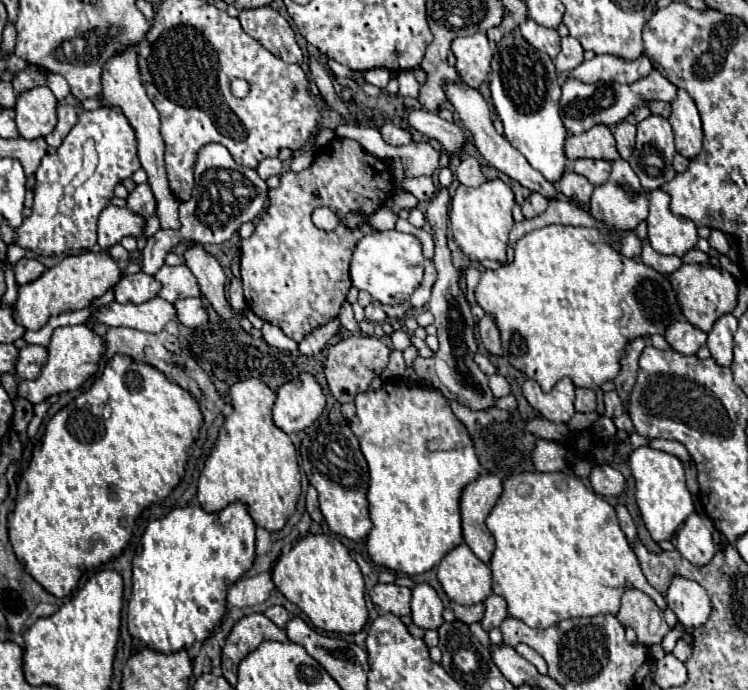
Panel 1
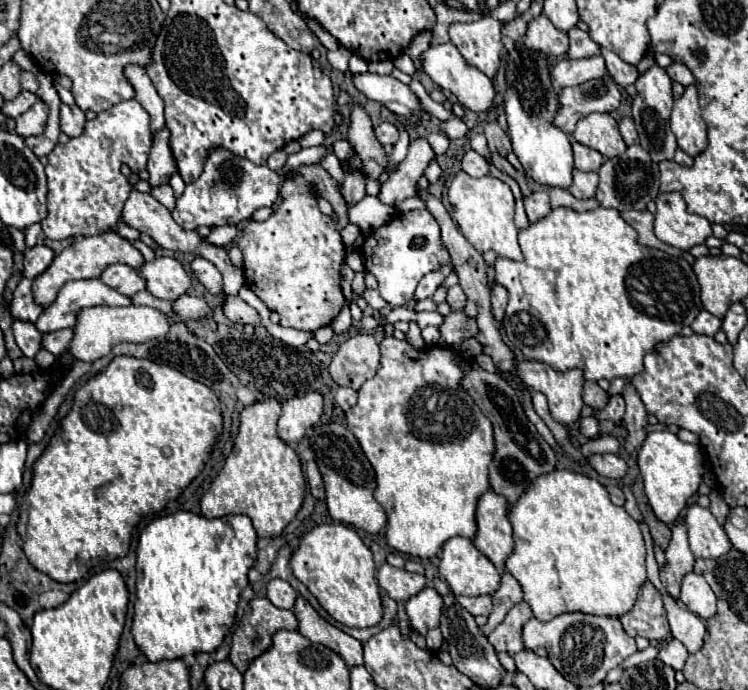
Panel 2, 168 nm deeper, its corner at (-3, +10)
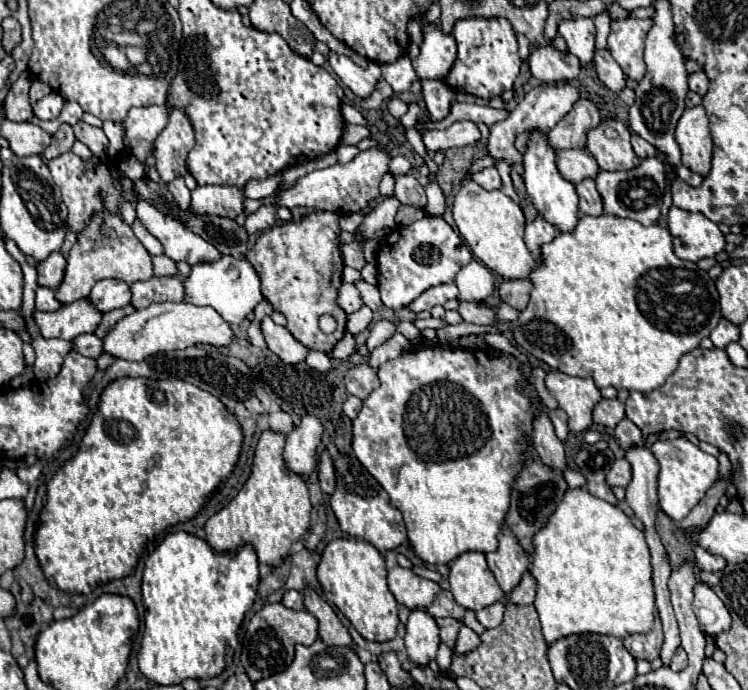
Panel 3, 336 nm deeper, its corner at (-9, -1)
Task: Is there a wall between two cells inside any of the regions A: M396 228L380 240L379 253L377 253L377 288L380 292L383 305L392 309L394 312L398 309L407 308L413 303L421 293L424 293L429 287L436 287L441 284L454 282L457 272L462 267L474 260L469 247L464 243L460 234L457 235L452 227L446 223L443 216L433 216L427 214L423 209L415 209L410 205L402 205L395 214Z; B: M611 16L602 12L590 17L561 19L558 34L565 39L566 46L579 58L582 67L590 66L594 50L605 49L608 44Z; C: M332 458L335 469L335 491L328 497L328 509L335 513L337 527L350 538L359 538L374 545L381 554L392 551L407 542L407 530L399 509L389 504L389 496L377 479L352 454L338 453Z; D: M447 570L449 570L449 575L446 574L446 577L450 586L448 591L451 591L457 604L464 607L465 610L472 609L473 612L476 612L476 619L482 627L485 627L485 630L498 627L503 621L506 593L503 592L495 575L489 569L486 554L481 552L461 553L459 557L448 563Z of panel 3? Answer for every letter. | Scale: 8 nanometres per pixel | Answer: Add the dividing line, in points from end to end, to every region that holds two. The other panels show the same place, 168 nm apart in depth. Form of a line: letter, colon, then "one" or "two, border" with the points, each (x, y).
A: two, border (426, 214), (409, 224), (397, 226)
B: two, border (592, 18), (592, 23), (595, 27), (595, 48)
C: one
D: two, border (504, 601), (498, 600), (480, 608), (476, 612)

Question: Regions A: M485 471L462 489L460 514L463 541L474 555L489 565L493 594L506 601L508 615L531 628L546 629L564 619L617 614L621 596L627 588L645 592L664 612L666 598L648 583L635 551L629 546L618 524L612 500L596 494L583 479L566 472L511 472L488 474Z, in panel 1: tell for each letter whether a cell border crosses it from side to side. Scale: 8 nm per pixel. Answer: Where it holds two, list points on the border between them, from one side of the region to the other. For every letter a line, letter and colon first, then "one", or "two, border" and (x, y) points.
A: two, border (502, 476), (502, 491), (484, 521), (494, 541), (489, 564)

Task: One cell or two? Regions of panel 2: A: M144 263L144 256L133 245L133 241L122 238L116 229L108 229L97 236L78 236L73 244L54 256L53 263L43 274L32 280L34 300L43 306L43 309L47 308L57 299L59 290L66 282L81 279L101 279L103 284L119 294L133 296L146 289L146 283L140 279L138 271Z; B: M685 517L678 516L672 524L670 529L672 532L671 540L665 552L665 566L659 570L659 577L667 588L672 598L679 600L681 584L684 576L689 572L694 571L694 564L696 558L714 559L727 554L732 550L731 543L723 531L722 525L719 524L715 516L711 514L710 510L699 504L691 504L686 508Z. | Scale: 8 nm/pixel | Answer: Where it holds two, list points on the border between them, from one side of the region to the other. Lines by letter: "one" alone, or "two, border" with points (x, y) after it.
A: two, border (137, 269), (118, 262), (111, 263), (99, 273), (99, 278)
B: two, border (685, 517), (687, 541), (690, 551), (695, 558)

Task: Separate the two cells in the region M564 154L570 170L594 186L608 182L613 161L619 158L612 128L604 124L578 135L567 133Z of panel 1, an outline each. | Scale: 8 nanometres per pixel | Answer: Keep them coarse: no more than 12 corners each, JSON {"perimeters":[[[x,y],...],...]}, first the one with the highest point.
{"perimeters":[[[596,124],[567,133],[568,164],[579,159],[616,161],[612,128]],[[579,159],[570,170],[594,186],[608,182],[613,161]]]}

